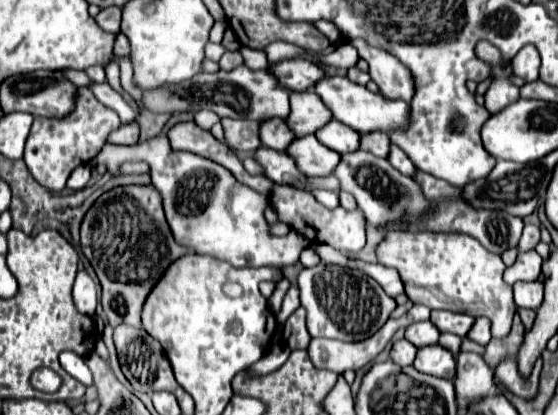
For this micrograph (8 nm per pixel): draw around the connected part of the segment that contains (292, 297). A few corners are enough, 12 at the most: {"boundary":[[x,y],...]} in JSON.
{"boundary":[[289,287],[277,319],[283,323],[299,307],[299,289]]}

